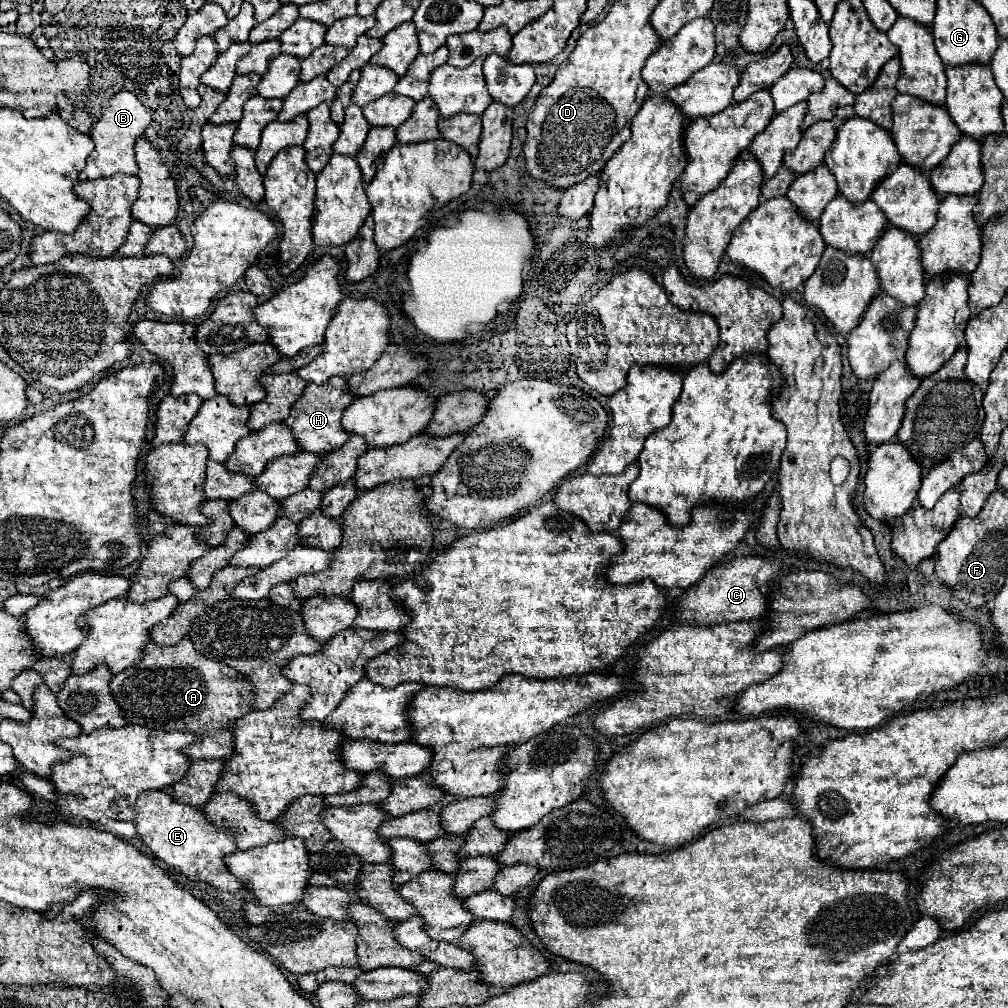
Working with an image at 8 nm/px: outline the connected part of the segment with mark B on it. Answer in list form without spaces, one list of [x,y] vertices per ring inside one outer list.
[[[117,92],[113,98],[103,100],[101,114],[97,122],[91,126],[91,140],[95,144],[95,150],[91,156],[87,156],[87,166],[79,174],[79,180],[95,180],[113,176],[117,172],[121,174],[137,174],[137,162],[133,156],[133,144],[139,136],[143,136],[145,128],[151,124],[151,112],[137,100],[131,92]]]

